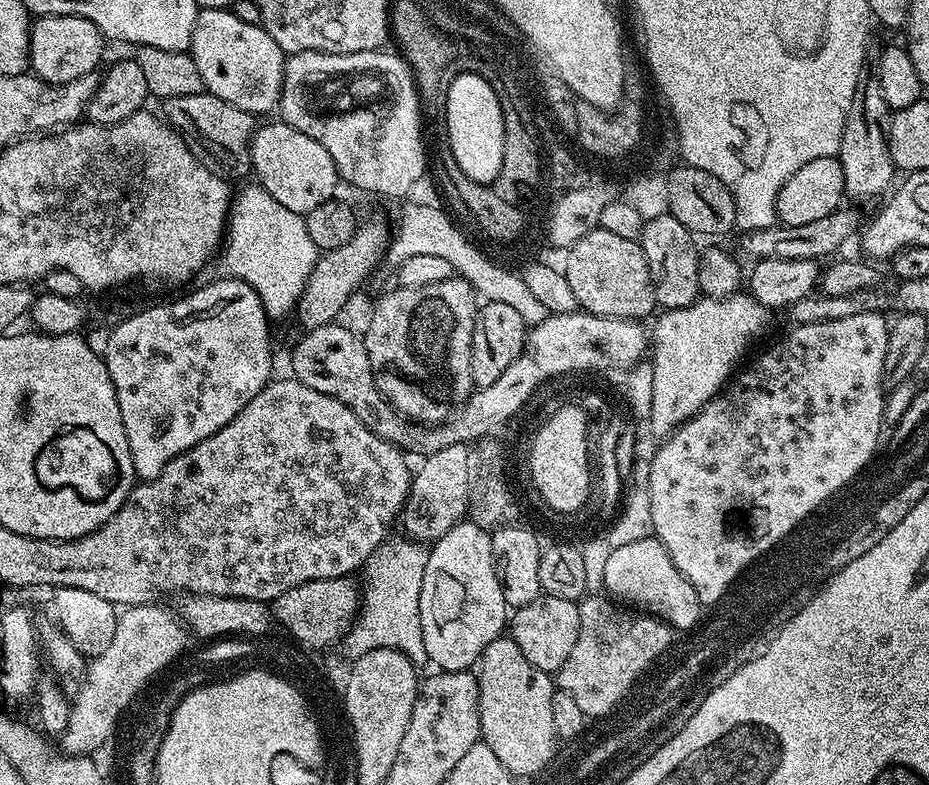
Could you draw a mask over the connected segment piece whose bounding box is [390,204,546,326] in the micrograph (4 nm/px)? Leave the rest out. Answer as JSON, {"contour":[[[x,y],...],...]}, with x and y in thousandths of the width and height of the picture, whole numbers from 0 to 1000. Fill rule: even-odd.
{"contour":[[[439,260],[431,270],[426,285],[424,280],[424,299],[420,306],[420,326],[429,334],[437,329],[447,329],[450,324],[464,324],[484,334],[490,350],[495,352],[511,369],[513,378],[525,385],[541,385],[544,390],[562,400],[564,411],[572,415],[582,413],[588,401],[587,392],[579,380],[571,375],[571,368],[560,349],[550,346],[547,341],[537,341],[532,332],[517,316],[511,316],[497,297],[491,292],[491,285],[474,265],[465,260]]]}

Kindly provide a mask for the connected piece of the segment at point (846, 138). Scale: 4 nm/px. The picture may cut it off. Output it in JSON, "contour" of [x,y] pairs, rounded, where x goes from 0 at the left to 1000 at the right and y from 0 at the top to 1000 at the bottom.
{"contour":[[[927,104],[919,115],[919,130],[906,166],[906,186],[902,195],[909,223],[909,242],[916,254],[917,250],[921,255],[934,255],[938,250],[950,251],[961,238],[962,210],[956,190],[957,152],[958,143],[952,126],[941,120],[938,106]]]}

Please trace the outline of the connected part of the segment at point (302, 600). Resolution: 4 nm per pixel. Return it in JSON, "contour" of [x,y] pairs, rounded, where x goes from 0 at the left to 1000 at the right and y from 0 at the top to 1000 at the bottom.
{"contour":[[[365,734],[325,741],[325,746],[316,746],[308,752],[308,757],[304,757],[295,766],[296,794],[302,795],[311,805],[310,810],[328,827],[353,825],[356,820],[365,822],[388,778],[390,754],[384,740],[383,744],[381,740],[382,738]]]}

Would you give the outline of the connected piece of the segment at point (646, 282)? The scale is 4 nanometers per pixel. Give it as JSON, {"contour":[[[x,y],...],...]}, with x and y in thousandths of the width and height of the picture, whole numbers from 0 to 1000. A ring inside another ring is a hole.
{"contour":[[[645,289],[610,317],[608,326],[611,327],[605,336],[605,345],[628,396],[666,408],[692,409],[693,403],[707,391],[700,339],[695,339],[695,324],[691,324],[688,306],[668,303]]]}

